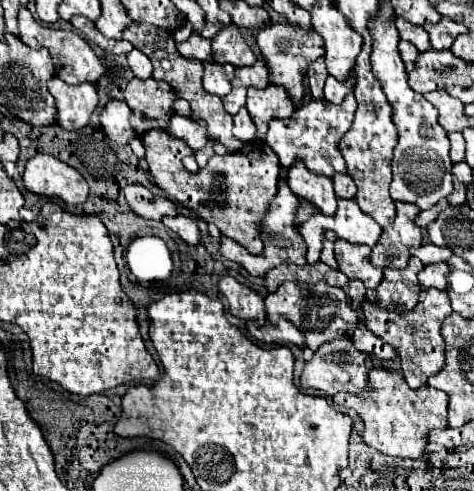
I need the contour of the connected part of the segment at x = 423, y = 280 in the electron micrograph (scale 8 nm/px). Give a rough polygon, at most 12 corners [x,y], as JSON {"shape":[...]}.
{"shape":[[425,266],[419,272],[421,290],[445,290],[449,266]]}

